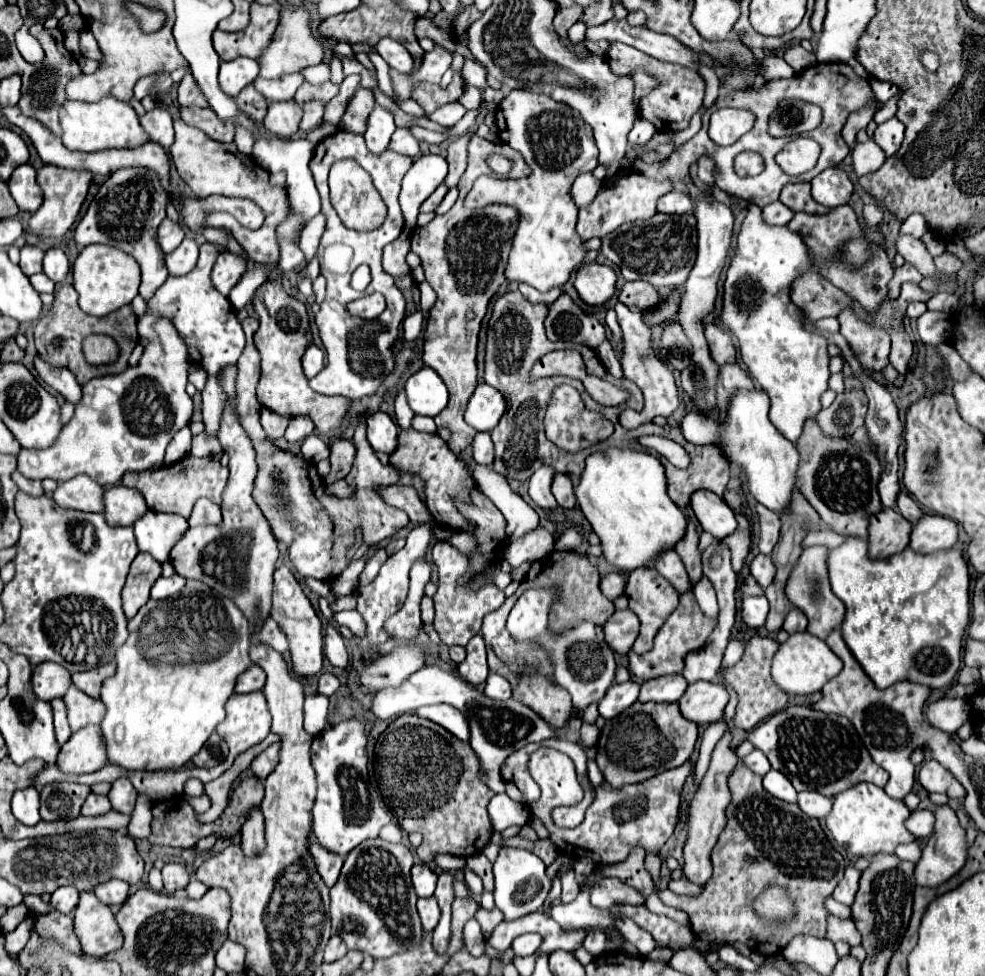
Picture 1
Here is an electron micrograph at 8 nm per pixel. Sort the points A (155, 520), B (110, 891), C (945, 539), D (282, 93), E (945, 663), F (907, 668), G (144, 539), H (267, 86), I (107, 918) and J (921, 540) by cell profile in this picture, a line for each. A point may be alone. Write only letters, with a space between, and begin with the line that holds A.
A G
B
C J
D H
E F
I

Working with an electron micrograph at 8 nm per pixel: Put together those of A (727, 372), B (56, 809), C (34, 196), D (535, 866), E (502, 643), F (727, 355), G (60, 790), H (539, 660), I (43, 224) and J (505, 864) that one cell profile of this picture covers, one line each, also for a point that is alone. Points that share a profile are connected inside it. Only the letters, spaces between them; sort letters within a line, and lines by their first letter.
A
B G
C
D J
E H
F
I

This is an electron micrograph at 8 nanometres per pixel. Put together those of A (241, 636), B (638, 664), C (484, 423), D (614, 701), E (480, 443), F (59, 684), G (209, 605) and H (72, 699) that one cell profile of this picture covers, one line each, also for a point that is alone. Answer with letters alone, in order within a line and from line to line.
A G
B
C
D
E
F
H

